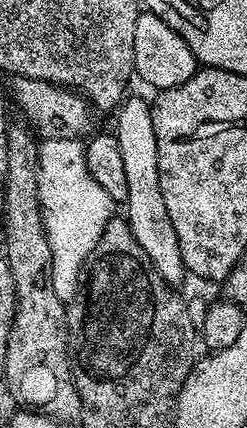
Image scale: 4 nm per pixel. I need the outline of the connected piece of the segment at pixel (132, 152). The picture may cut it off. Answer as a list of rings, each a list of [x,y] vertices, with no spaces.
[[[131,97],[119,106],[114,126],[118,147],[122,151],[122,167],[126,170],[126,220],[134,239],[138,239],[142,251],[150,255],[150,261],[166,284],[176,287],[186,277],[186,270],[182,251],[178,247],[178,235],[174,235],[174,223],[170,223],[170,215],[166,215],[162,183],[158,183],[158,143],[154,139],[152,107],[147,100]]]

